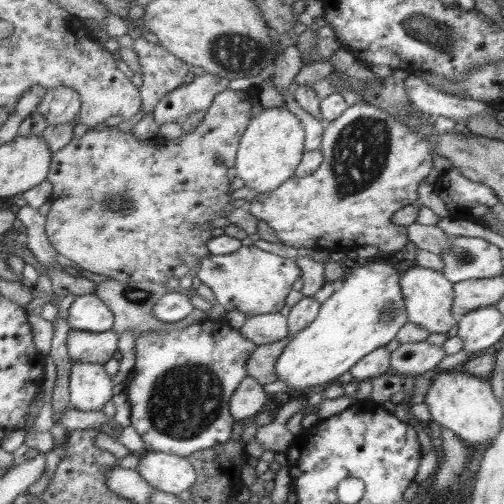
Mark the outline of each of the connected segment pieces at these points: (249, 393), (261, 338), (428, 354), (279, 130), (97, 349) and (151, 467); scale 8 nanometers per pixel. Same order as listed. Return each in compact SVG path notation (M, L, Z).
M246 375L230 398L229 411L237 421L245 422L263 411L269 399L263 384Z
M280 313L248 317L238 330L256 346L278 342L289 335L287 318Z
M426 341L403 343L391 352L391 372L399 376L422 375L436 371L436 366L444 357L442 346Z
M285 106L263 109L248 126L241 136L237 150L235 170L237 177L244 181L253 195L272 193L283 183L295 176L304 148L305 132L302 122L296 114L292 114Z
M71 329L67 336L67 350L73 362L103 364L114 356L119 335L115 332L90 332Z
M146 452L138 464L138 473L158 490L180 495L196 482L196 471L190 461L174 454Z

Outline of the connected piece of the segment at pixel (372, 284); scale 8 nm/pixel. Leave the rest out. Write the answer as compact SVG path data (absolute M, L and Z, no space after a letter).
M369 262L350 269L330 298L321 304L314 322L302 332L290 335L290 342L276 360L274 372L292 391L305 387L313 391L322 389L372 350L385 347L407 322L400 273L392 264Z

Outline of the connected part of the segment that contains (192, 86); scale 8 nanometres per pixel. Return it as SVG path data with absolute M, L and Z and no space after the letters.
M204 72L195 75L191 83L183 83L166 93L156 104L153 117L162 126L168 122L178 122L198 110L207 111L213 98L228 88L229 81L222 76Z

